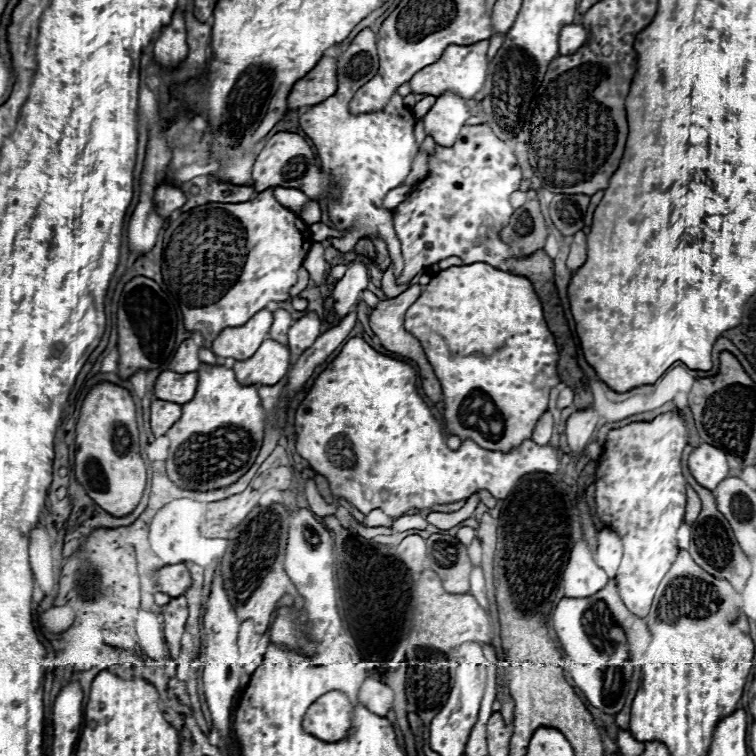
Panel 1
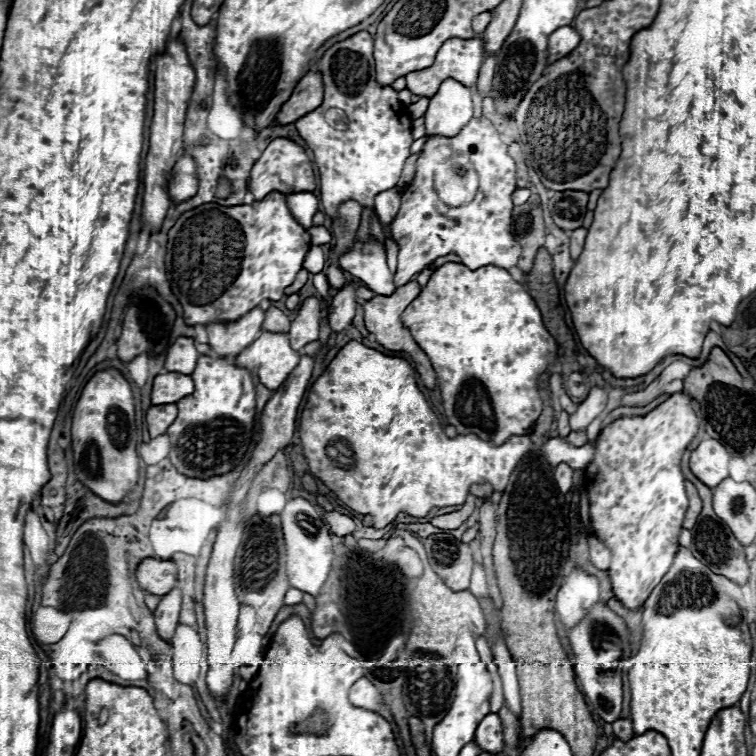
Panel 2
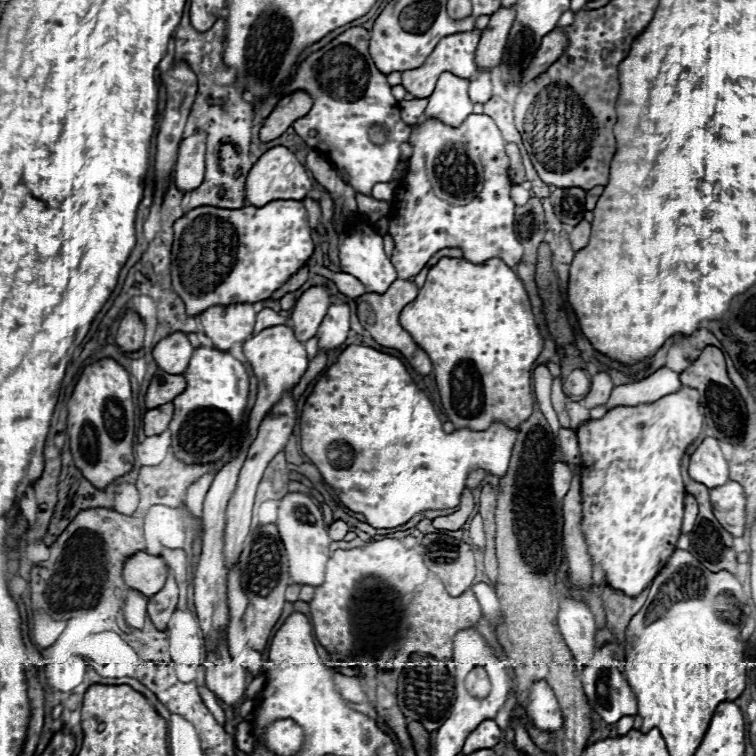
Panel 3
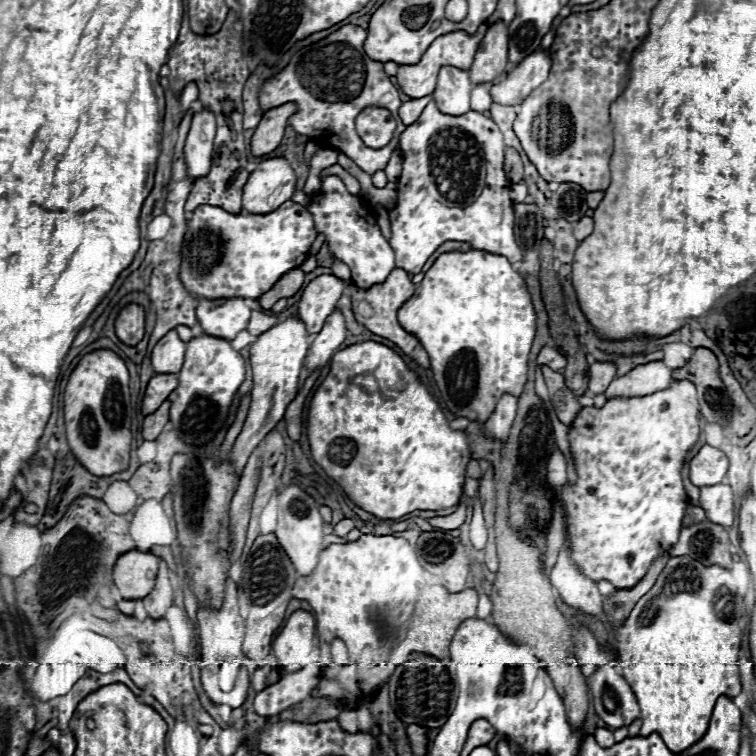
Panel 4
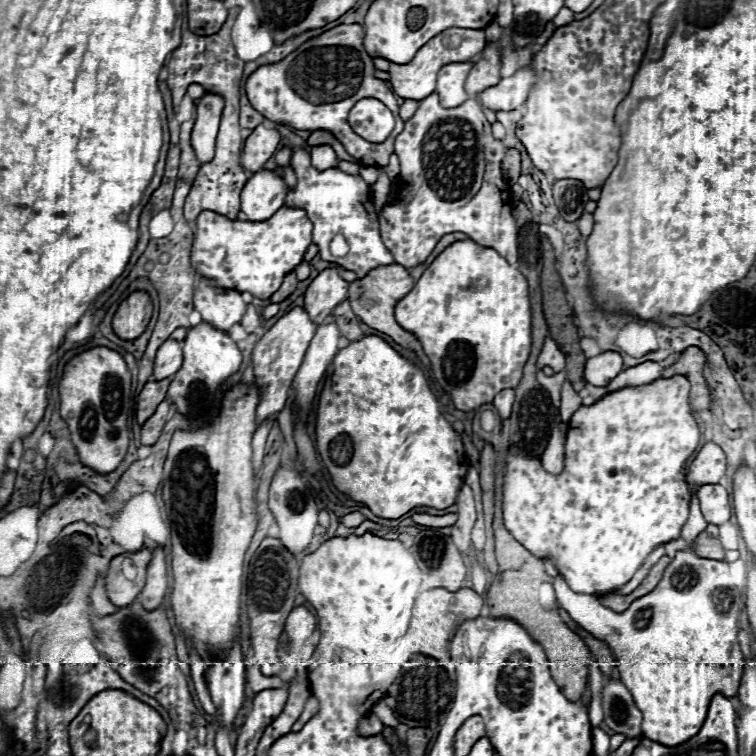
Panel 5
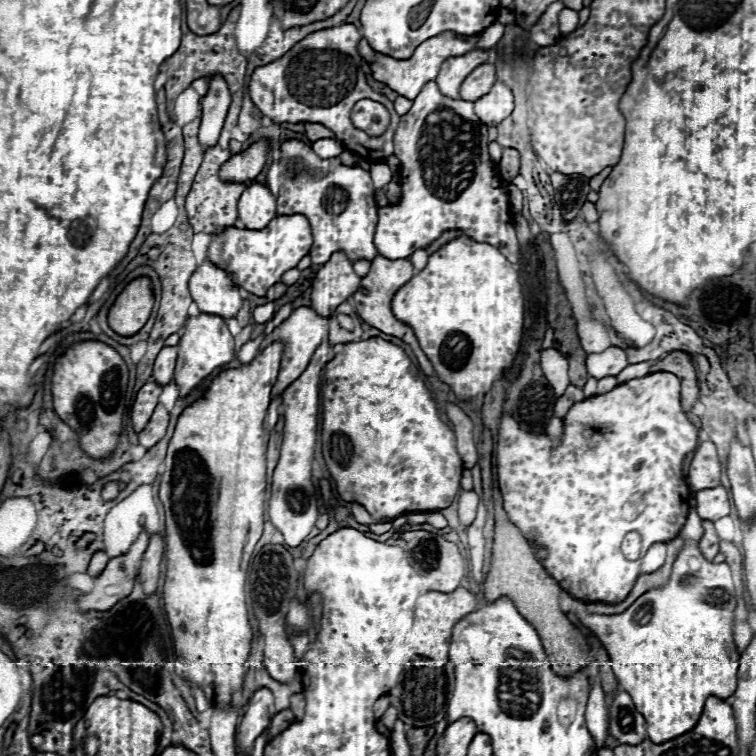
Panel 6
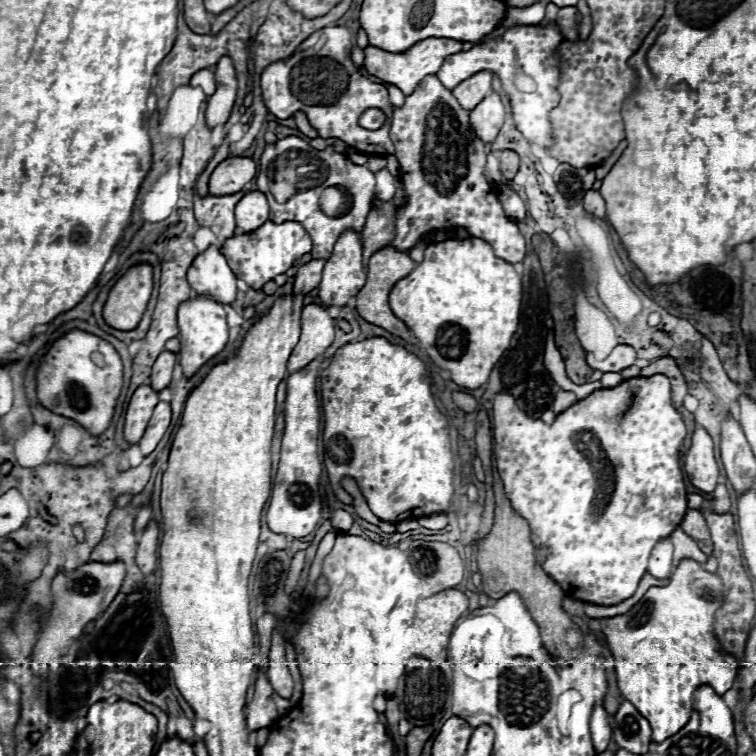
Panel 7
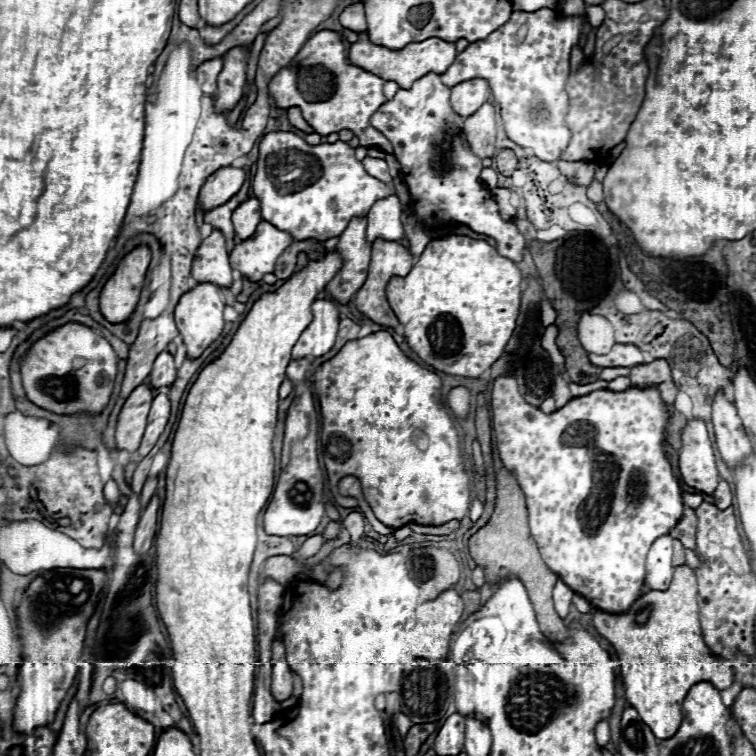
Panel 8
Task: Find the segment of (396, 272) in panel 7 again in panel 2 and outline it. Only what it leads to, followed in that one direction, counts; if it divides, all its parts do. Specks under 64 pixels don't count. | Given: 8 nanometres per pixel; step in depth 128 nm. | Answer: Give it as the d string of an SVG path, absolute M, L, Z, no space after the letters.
M410 280L404 288L398 288L392 296L374 296L372 300L368 300L364 304L364 320L366 320L366 328L368 332L372 332L378 340L378 344L382 344L386 350L402 350L402 352L408 352L424 386L426 388L434 388L436 386L436 372L428 360L428 356L420 350L420 346L414 342L414 338L410 336L410 330L406 330L402 326L402 320L400 320L400 314L406 310L406 306L420 294L420 284L416 280Z

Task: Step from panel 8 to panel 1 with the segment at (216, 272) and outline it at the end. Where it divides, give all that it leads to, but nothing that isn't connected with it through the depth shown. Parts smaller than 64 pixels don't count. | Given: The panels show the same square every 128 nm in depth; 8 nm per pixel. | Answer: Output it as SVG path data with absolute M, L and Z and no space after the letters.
M264 308L256 316L252 316L244 326L224 328L212 342L212 352L216 356L234 360L250 358L256 348L260 348L260 344L266 340L272 320L272 312Z

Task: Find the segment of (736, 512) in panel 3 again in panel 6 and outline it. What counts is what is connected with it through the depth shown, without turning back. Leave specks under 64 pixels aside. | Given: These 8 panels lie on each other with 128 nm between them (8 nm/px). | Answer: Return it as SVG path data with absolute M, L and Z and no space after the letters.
M724 486L716 488L706 488L696 494L696 504L698 504L698 514L704 520L718 520L722 516L730 514L730 502Z

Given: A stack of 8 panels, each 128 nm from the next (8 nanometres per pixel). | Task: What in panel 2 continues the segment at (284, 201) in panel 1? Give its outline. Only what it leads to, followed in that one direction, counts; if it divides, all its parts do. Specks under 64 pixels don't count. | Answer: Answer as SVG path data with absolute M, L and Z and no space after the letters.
M292 192L292 194L286 194L286 202L294 218L304 228L312 228L312 216L318 212L318 198L312 192Z

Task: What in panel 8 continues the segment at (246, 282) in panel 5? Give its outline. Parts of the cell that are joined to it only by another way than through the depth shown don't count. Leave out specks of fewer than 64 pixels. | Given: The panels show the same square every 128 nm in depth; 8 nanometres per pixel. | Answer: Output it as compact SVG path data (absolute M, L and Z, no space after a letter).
M260 222L258 230L238 242L230 252L230 264L234 270L242 272L252 282L260 282L264 274L274 272L276 260L294 244L290 232L280 232L268 222Z

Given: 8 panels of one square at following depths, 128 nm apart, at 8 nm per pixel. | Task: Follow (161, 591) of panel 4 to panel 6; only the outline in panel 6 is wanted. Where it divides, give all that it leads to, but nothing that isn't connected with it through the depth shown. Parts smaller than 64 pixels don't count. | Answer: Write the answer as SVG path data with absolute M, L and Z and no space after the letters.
M150 536L150 544L148 544L148 550L146 550L146 554L142 558L142 566L140 566L140 582L142 582L146 594L154 594L158 588L162 556L164 556L162 536Z

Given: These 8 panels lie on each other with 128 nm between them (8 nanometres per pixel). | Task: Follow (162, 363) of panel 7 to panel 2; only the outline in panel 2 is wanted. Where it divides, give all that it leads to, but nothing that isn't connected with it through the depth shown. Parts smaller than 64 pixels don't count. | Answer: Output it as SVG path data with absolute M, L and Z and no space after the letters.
M178 338L172 348L166 354L166 370L168 372L180 372L180 374L192 374L196 368L198 352L194 348L194 340Z

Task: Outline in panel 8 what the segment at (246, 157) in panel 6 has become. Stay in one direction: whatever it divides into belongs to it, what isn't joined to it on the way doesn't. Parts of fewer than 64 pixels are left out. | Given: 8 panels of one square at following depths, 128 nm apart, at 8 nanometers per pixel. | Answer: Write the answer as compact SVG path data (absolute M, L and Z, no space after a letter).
M234 166L218 168L200 190L198 200L202 210L210 210L228 202L242 188L244 180L246 180L244 168L234 168Z

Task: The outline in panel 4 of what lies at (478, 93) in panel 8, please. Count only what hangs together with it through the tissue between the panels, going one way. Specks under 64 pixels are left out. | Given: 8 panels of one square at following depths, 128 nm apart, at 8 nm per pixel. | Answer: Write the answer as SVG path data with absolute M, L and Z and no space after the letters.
M498 20L488 28L476 52L476 58L470 68L472 84L492 82L498 74L502 74L506 70L506 52L508 52L508 24Z

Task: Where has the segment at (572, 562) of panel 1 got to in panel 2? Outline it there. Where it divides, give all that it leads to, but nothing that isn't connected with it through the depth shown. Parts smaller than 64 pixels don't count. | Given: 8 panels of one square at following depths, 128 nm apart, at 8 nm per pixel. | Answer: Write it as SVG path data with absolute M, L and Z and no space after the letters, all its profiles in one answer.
M574 568L566 576L556 598L556 612L562 624L566 628L578 624L584 618L586 610L598 602L598 598L600 598L598 578L582 568Z

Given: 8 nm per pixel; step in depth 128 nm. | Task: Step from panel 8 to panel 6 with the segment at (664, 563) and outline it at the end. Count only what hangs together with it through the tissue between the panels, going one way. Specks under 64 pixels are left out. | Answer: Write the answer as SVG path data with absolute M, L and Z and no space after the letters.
M654 544L642 558L642 568L640 568L640 574L652 574L656 572L666 560L666 544Z

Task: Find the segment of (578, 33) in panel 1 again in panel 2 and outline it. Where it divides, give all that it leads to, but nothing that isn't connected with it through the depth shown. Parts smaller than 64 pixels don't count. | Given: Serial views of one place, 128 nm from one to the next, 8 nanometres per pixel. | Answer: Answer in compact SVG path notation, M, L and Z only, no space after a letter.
M572 26L558 28L554 34L550 34L548 64L568 56L568 52L572 52L572 48L576 48L576 44L580 44L580 34Z

